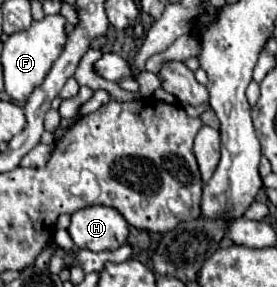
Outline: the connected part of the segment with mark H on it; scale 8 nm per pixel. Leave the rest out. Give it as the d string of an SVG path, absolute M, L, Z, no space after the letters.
M88 206L72 214L68 234L76 248L106 252L126 244L128 224L124 216L110 206Z

